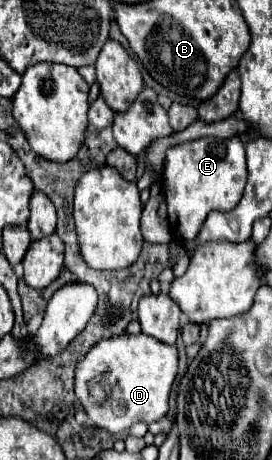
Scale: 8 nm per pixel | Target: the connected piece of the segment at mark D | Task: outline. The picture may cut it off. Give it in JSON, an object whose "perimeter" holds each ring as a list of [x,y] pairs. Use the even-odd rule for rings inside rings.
{"perimeter":[[[122,334],[98,342],[76,366],[76,396],[88,418],[108,432],[126,432],[136,422],[158,422],[168,412],[172,384],[178,374],[178,352],[174,344],[164,344],[146,334]],[[102,376],[112,378],[112,394],[106,402],[90,402],[90,386]]]}

